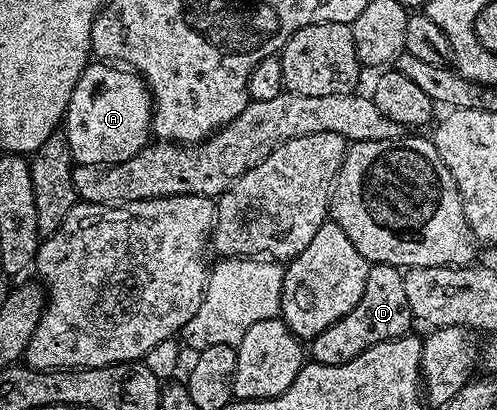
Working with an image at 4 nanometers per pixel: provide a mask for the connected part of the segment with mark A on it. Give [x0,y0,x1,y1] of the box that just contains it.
[62,60,152,166]

